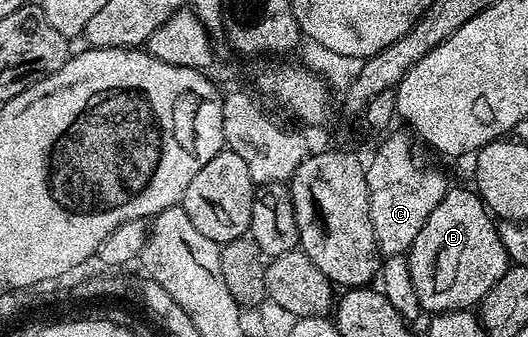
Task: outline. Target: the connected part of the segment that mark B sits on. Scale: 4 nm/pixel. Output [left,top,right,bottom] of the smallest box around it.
[407,187,511,313]

